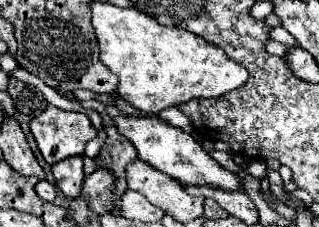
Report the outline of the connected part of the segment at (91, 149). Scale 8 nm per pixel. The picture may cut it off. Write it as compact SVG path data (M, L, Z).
M98 132L98 136L86 144L86 156L88 158L96 158L98 152L100 152L100 148L102 148L102 144L104 144L104 140L106 140L106 134Z

